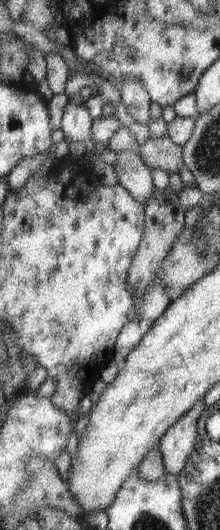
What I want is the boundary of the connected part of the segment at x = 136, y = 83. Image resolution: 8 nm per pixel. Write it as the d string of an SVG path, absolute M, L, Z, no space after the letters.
M127 78L119 87L122 102L128 113L137 123L147 125L151 122L151 101L150 94L145 90L143 82L139 78Z

